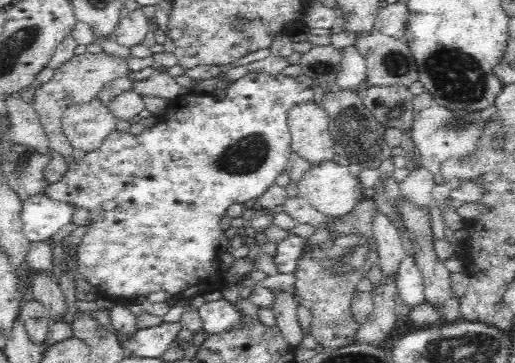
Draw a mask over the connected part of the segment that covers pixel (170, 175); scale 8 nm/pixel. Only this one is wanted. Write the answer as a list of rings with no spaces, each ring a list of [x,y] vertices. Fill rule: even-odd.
[[[259,73],[256,77],[255,75],[247,75],[235,82],[232,82],[226,88],[225,98],[222,99],[214,99],[211,94],[209,95],[199,95],[199,91],[190,91],[185,95],[181,95],[176,97],[175,99],[171,100],[171,103],[167,107],[165,113],[158,118],[155,126],[153,128],[144,129],[143,132],[139,135],[133,135],[131,133],[121,134],[119,131],[113,130],[111,134],[107,135],[107,138],[103,139],[103,142],[99,144],[98,147],[93,148],[92,150],[87,150],[85,156],[79,159],[75,159],[73,163],[67,166],[67,170],[64,171],[63,175],[60,175],[59,178],[55,178],[53,182],[49,182],[43,188],[43,196],[51,198],[52,201],[59,201],[65,202],[71,208],[72,206],[79,206],[79,208],[85,208],[85,210],[89,210],[91,214],[89,214],[89,222],[87,222],[87,232],[80,240],[78,245],[78,253],[77,254],[77,262],[79,263],[79,272],[83,279],[87,281],[90,285],[94,288],[97,288],[98,291],[98,298],[107,299],[109,301],[113,300],[117,303],[122,303],[124,301],[129,301],[131,298],[133,299],[134,296],[146,296],[154,293],[154,292],[167,292],[173,299],[179,300],[181,303],[186,304],[194,297],[201,296],[201,294],[205,294],[206,292],[213,292],[217,289],[222,288],[225,286],[225,278],[224,272],[213,268],[213,260],[218,257],[219,253],[221,252],[221,234],[223,234],[223,230],[221,227],[218,226],[219,221],[223,216],[225,216],[225,211],[231,204],[240,203],[240,202],[247,202],[247,200],[251,200],[252,198],[258,198],[263,194],[273,183],[275,183],[275,179],[279,176],[284,170],[285,166],[287,166],[287,162],[289,161],[289,156],[291,152],[291,135],[288,132],[287,126],[287,114],[288,110],[291,106],[295,106],[296,103],[303,102],[303,100],[307,101],[308,99],[314,100],[314,91],[312,87],[305,87],[301,83],[298,83],[296,78],[287,77],[285,75],[281,75],[281,73],[277,73],[276,75],[267,75],[265,73]]]

